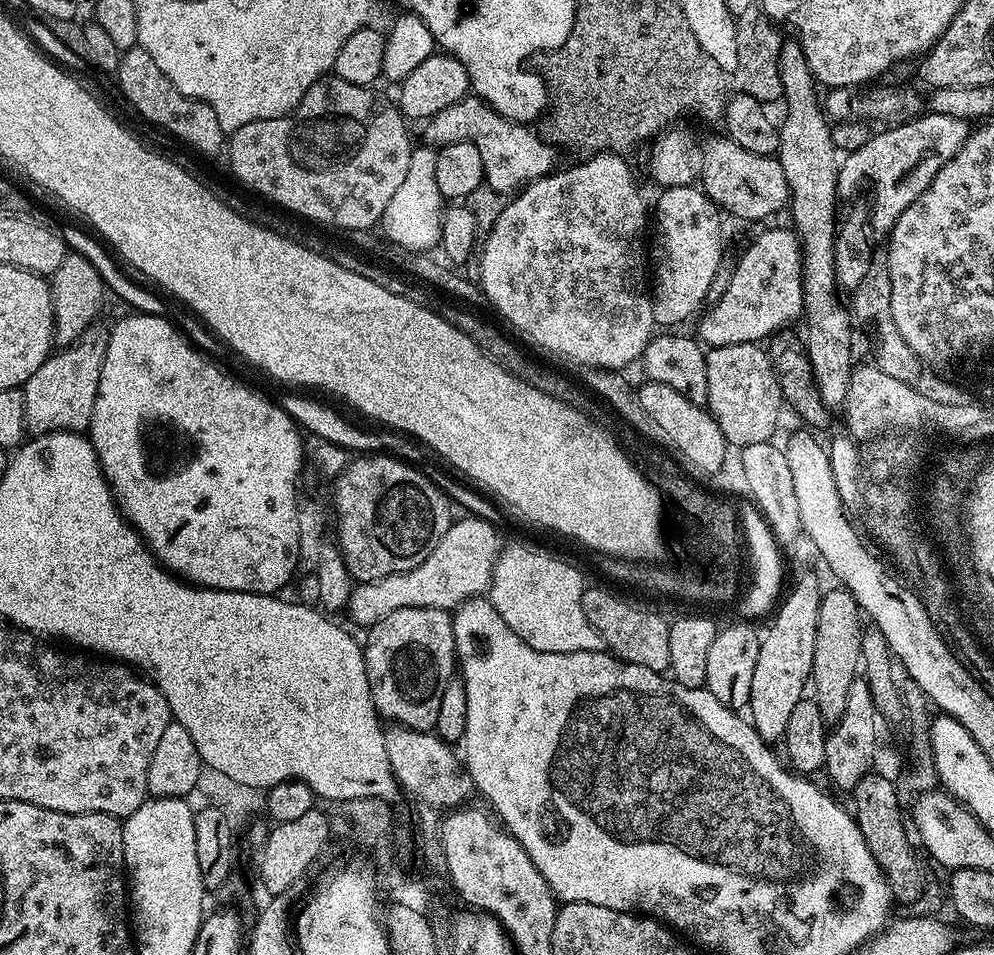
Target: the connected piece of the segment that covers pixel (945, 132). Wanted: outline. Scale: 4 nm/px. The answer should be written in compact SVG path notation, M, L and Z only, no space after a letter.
M931 112L885 128L888 128L885 132L877 131L864 146L840 160L838 190L841 197L856 196L868 176L868 184L872 187L871 227L877 233L888 234L898 222L902 210L914 203L930 182L934 182L938 170L962 150L970 135L970 124L962 118Z

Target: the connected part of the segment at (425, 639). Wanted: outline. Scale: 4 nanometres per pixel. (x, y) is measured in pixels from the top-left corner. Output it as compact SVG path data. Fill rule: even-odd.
M442 608L395 610L389 617L382 618L372 626L367 634L368 644L366 640L363 645L364 661L377 713L385 721L400 724L404 728L413 728L419 732L433 731L438 722L438 709L442 706L442 694L453 680L454 669L458 664L451 615Z

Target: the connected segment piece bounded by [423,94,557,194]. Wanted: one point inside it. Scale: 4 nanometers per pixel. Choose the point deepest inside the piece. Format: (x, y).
(513, 156)

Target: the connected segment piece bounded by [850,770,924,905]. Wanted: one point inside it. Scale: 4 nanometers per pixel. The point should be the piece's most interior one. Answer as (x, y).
(877, 813)

